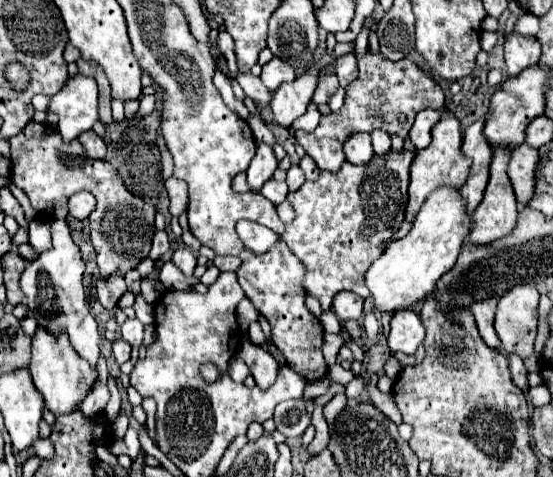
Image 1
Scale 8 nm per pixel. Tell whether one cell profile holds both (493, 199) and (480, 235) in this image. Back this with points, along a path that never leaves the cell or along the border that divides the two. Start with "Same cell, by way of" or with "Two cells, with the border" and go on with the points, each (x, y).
Same cell, by way of (488, 218)

